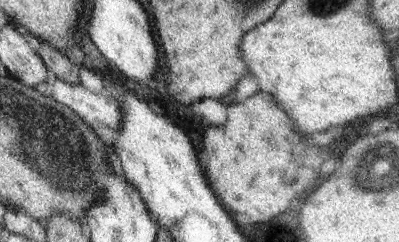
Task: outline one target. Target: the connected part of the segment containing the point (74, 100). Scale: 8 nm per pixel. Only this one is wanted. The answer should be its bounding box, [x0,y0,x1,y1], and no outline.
[49,76,121,131]

